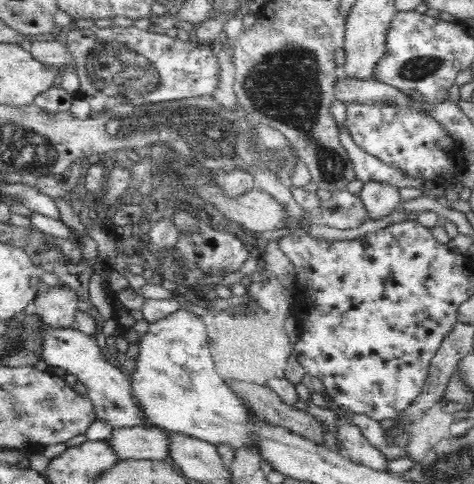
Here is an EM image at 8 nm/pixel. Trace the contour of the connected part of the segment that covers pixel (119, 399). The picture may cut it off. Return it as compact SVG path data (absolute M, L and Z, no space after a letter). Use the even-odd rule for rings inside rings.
M45 325L44 353L41 359L51 367L60 367L66 373L76 376L76 379L86 386L88 396L95 404L98 420L106 422L115 428L133 428L143 426L155 428L139 406L139 400L134 394L131 380L115 363L113 363L106 351L102 351L95 338L85 336L85 333L74 328L53 329Z

